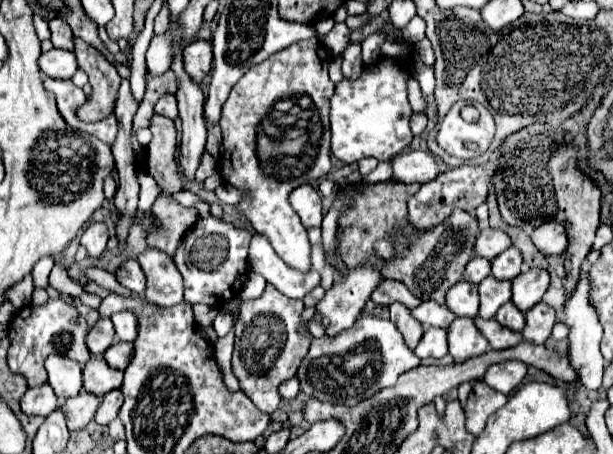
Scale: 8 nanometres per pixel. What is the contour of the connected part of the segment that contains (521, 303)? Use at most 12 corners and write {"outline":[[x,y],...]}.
{"outline":[[531,268],[513,280],[511,300],[521,312],[541,302],[549,272]]}

